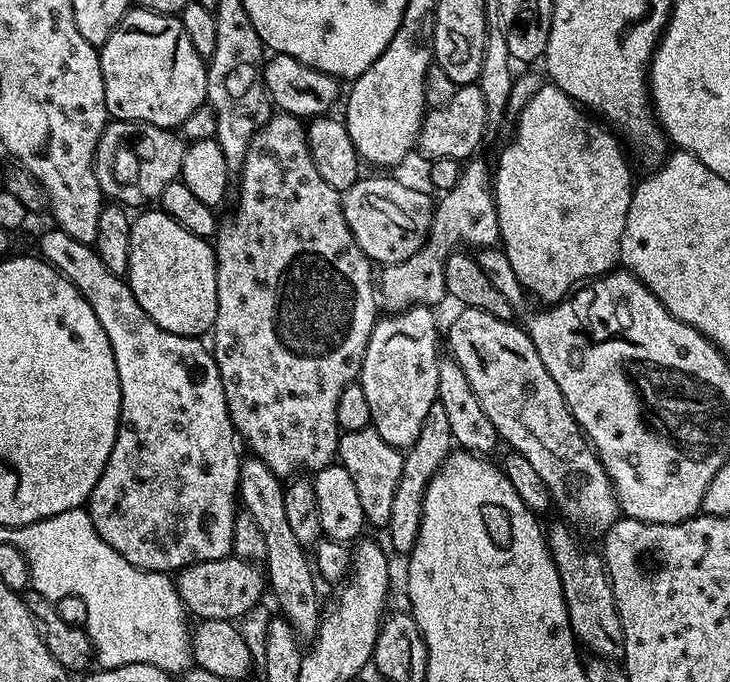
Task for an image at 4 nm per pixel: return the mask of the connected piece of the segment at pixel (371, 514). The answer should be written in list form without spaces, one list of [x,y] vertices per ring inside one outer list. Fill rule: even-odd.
[[[371,426],[362,430],[350,430],[340,437],[338,462],[350,474],[354,482],[358,499],[362,506],[362,514],[369,525],[380,530],[387,529],[390,513],[394,507],[394,494],[398,490],[398,478],[402,478],[404,452],[390,446],[382,434]]]

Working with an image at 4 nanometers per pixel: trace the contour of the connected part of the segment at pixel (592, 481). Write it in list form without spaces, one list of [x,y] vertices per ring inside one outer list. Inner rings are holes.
[[[461,307],[460,313],[452,320],[446,332],[446,348],[453,360],[462,366],[462,374],[466,374],[466,382],[470,382],[470,390],[482,402],[482,410],[486,410],[486,418],[494,422],[494,430],[501,441],[509,445],[511,451],[522,454],[534,466],[535,472],[546,482],[552,495],[555,511],[560,511],[565,521],[581,537],[603,537],[608,527],[621,519],[620,503],[616,500],[616,491],[612,489],[610,478],[602,466],[595,448],[588,442],[588,437],[578,426],[574,414],[566,406],[566,398],[562,398],[562,390],[550,378],[550,370],[542,366],[542,358],[538,358],[538,350],[523,327],[520,328],[512,320],[494,318],[494,314],[486,314],[482,310]]]

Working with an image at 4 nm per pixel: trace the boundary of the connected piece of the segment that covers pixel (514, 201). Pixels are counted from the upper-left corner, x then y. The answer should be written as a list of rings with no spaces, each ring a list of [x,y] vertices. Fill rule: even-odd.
[[[541,83],[538,94],[534,94],[534,98],[530,98],[530,102],[526,102],[526,106],[515,117],[515,120],[516,137],[505,146],[504,153],[500,156],[500,165],[497,168],[495,165],[494,168],[494,199],[498,214],[498,226],[500,227],[499,243],[503,247],[506,258],[510,258],[510,266],[514,266],[514,274],[522,287],[531,295],[533,292],[538,299],[545,300],[543,302],[545,305],[552,306],[565,299],[581,282],[591,281],[617,267],[620,258],[620,239],[622,238],[622,230],[626,226],[626,214],[630,210],[630,198],[634,187],[632,168],[628,165],[628,156],[624,153],[625,145],[622,143],[621,137],[615,131],[605,127],[599,119],[589,115],[562,90],[558,90],[556,84]]]

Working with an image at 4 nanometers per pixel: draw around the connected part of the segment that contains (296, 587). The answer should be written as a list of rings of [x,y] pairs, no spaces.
[[[249,455],[241,459],[238,500],[243,511],[248,512],[250,518],[254,518],[254,522],[258,522],[262,538],[266,538],[266,558],[262,564],[266,569],[266,584],[270,589],[270,596],[276,599],[276,604],[280,607],[279,615],[287,620],[301,641],[315,640],[322,615],[320,592],[316,589],[318,576],[309,553],[308,556],[304,553],[307,552],[305,545],[300,544],[298,538],[294,538],[294,533],[290,531],[281,477],[275,476],[257,456]]]

